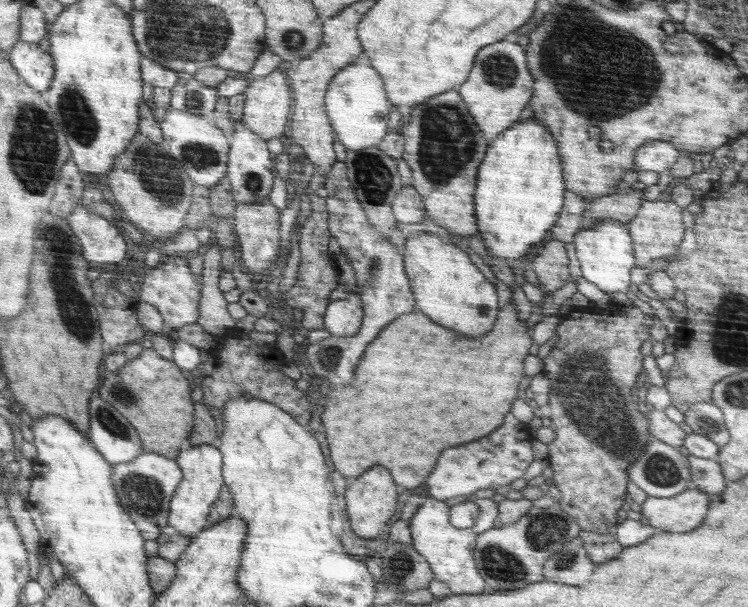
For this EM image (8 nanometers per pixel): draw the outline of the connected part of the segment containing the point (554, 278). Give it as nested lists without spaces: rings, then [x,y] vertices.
[[[549,239],[531,258],[538,277],[538,288],[544,296],[551,295],[570,280],[570,258],[560,240]]]

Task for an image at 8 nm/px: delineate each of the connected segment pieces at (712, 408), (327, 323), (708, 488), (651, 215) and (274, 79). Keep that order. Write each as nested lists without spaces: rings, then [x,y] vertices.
[[[698,401],[684,412],[686,424],[694,433],[705,436],[723,447],[730,438],[722,411],[712,402]]]
[[[348,299],[332,301],[323,316],[323,325],[332,336],[354,336],[361,330],[362,310]]]
[[[690,455],[687,459],[695,488],[713,496],[714,494],[720,494],[730,482],[722,474],[721,466],[713,459],[700,458],[694,455]]]
[[[667,194],[654,201],[643,201],[636,216],[627,224],[633,238],[633,249],[636,251],[637,265],[646,267],[656,258],[670,257],[676,252],[678,244],[684,238],[684,222],[682,222],[682,208],[670,202]]]
[[[278,69],[268,76],[253,79],[244,92],[246,98],[240,122],[251,132],[264,137],[266,141],[273,138],[282,139],[286,129],[286,116],[290,112],[290,88],[286,84],[284,74]]]

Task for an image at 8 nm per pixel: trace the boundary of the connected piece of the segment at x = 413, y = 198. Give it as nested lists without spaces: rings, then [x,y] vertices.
[[[402,184],[391,207],[397,222],[416,224],[427,221],[425,201],[422,200],[421,193],[413,188],[413,184]]]

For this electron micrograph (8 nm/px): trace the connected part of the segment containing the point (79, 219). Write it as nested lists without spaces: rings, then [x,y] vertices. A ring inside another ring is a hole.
[[[80,204],[74,209],[71,220],[74,220],[74,234],[81,242],[83,252],[86,252],[83,255],[91,264],[114,266],[124,260],[128,244],[116,226]]]

